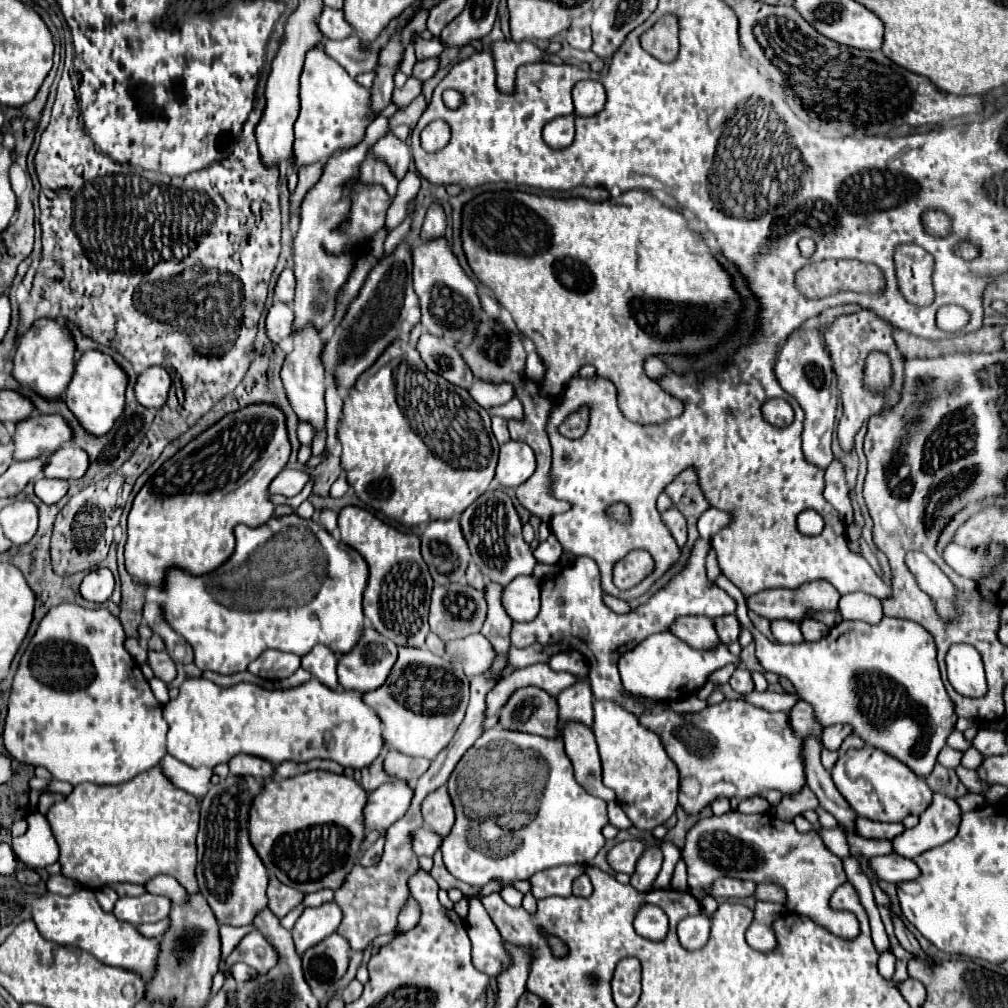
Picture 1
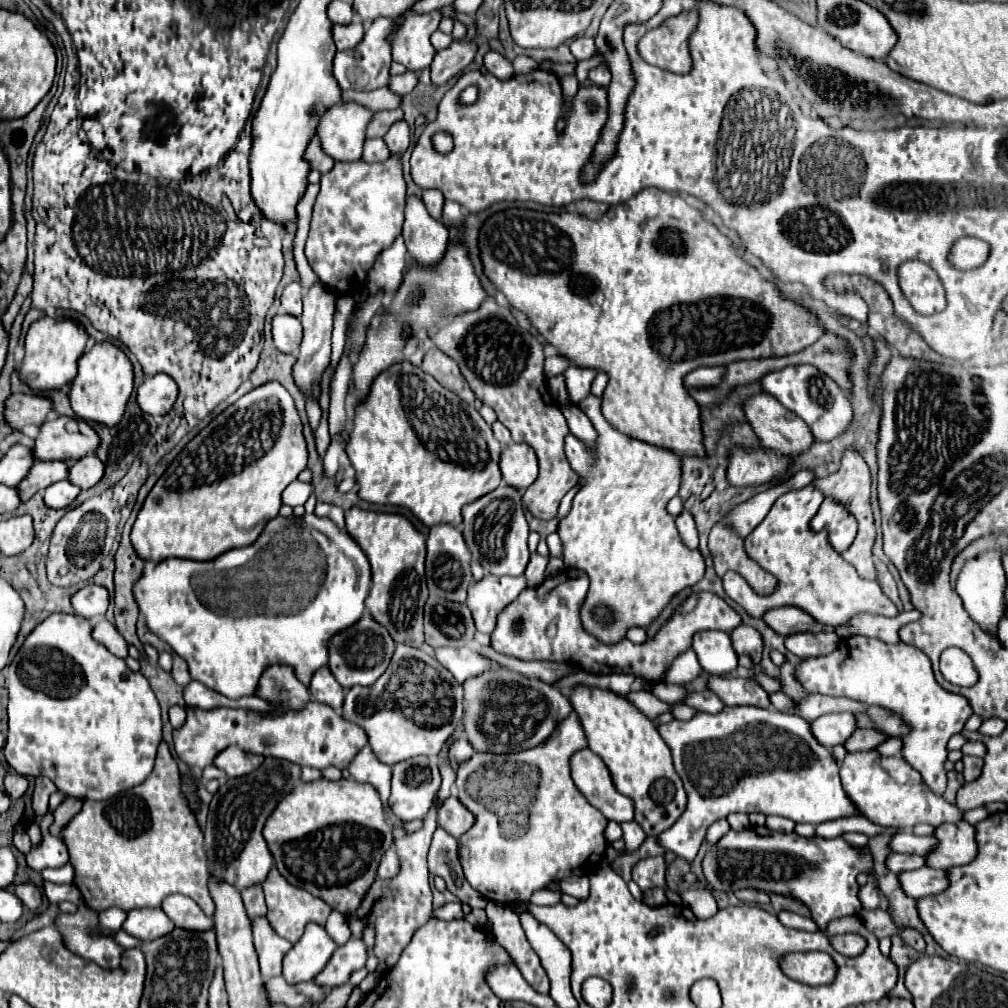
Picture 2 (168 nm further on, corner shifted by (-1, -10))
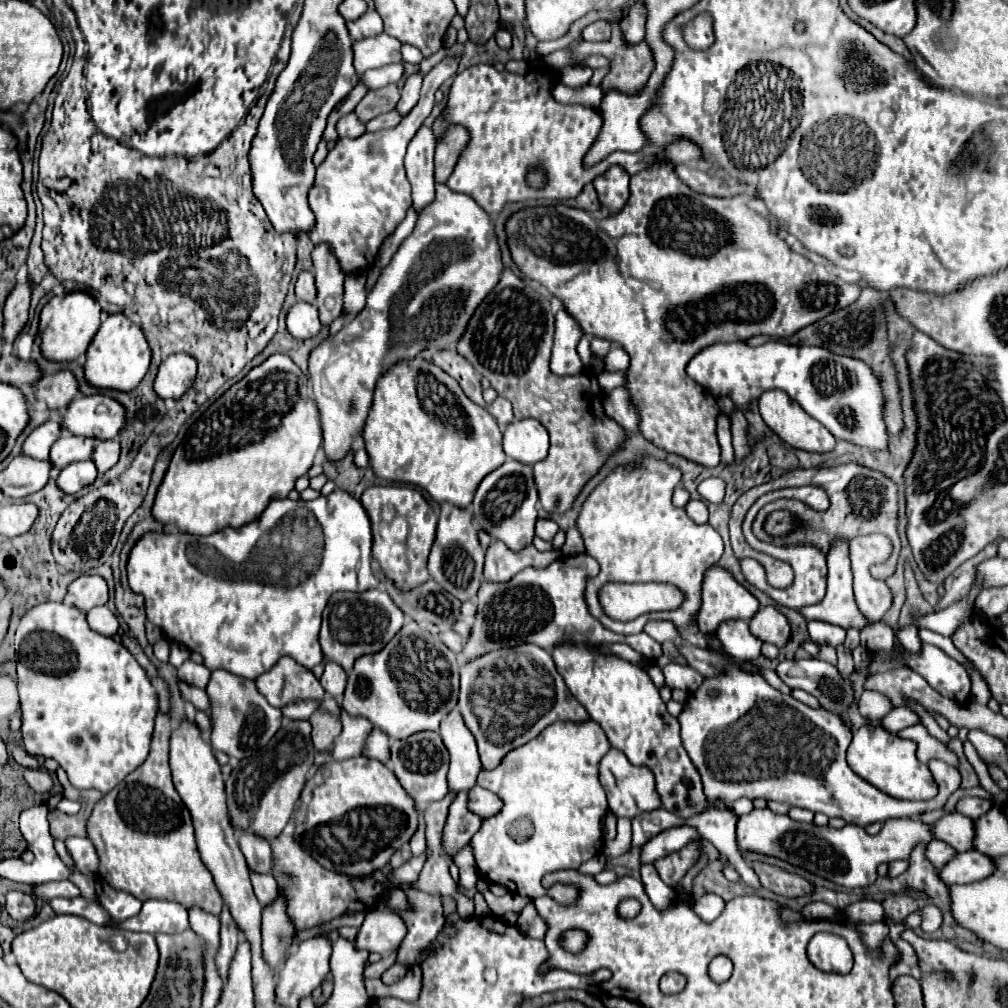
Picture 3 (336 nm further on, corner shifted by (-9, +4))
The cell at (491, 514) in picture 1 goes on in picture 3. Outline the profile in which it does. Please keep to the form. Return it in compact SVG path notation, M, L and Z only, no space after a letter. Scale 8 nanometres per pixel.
M506 460L500 468L490 472L478 486L474 496L474 520L480 530L488 532L492 538L504 542L514 552L526 548L534 540L536 524L536 502L538 492L532 478L532 468L516 460Z

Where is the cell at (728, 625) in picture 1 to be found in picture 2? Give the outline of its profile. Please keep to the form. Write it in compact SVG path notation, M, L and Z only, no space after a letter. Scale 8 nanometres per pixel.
M740 624L732 634L732 646L738 654L748 654L754 664L758 666L762 659L762 648L764 648L764 640L762 634L746 624Z

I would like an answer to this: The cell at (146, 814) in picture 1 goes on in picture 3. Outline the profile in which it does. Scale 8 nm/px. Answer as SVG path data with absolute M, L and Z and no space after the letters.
M160 712L146 762L96 802L88 818L88 838L100 860L98 878L142 902L148 898L164 898L186 908L198 906L210 914L220 914L224 906L220 892L198 854L190 812L172 784L168 764L172 730L170 718Z

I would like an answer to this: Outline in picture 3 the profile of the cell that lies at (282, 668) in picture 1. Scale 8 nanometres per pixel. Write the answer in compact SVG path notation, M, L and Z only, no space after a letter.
M284 656L266 674L262 674L256 680L256 688L276 708L282 708L296 700L324 698L324 688L316 676L288 656Z

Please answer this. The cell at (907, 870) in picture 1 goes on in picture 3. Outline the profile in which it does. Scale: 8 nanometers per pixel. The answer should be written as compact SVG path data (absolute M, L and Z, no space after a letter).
M962 852L956 854L944 868L938 868L938 878L952 886L952 884L970 884L982 880L994 872L994 864L990 856L980 852Z

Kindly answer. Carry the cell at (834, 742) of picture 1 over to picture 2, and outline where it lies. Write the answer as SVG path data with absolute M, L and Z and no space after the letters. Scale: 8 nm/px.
M862 728L856 730L856 734L852 734L852 738L844 744L848 752L858 752L858 750L874 750L878 744L886 742L888 736L874 730L874 728Z

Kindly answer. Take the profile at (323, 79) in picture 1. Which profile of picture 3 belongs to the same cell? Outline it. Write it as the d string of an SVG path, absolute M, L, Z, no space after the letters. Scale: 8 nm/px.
M352 112L352 114L342 116L338 120L336 132L338 132L340 138L358 138L358 136L362 136L366 132L366 126L360 120L356 120L356 114Z

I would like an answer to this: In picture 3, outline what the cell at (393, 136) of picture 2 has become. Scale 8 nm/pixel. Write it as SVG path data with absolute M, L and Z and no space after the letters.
M420 74L410 76L406 80L406 86L402 88L402 98L400 98L398 106L396 106L400 116L406 116L416 106L416 100L420 100L420 86L422 86L422 76Z

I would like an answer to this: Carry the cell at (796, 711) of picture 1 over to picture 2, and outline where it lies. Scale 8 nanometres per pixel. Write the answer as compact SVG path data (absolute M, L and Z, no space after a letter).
M850 712L824 714L812 722L812 734L816 734L816 740L828 748L844 744L856 728L856 716Z

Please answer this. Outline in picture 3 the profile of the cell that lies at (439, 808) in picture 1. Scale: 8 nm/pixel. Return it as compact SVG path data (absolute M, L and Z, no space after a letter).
M480 786L470 788L470 792L468 792L468 810L470 812L478 814L480 818L488 818L488 816L496 814L500 808L502 808L502 800L496 794L492 794Z

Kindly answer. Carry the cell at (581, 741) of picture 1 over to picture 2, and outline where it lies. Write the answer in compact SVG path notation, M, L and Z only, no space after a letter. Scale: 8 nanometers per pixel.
M586 748L574 754L572 780L606 818L618 824L634 820L634 802L616 790L610 770L592 750Z

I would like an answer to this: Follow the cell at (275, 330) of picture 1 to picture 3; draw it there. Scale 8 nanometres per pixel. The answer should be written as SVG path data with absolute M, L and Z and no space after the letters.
M296 302L288 314L286 314L286 326L288 332L296 338L296 340L308 340L314 338L322 324L318 320L318 310L314 304L308 302Z

